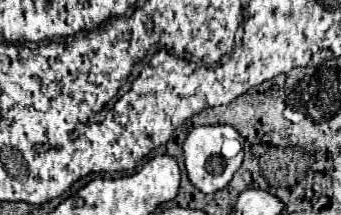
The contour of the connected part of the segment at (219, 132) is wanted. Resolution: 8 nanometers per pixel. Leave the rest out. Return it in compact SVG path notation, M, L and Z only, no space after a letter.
M230 125L192 129L188 139L184 141L186 171L188 171L192 185L196 189L200 189L202 193L216 193L216 191L224 189L242 165L242 159L244 159L244 147L242 145L244 145L242 135Z

